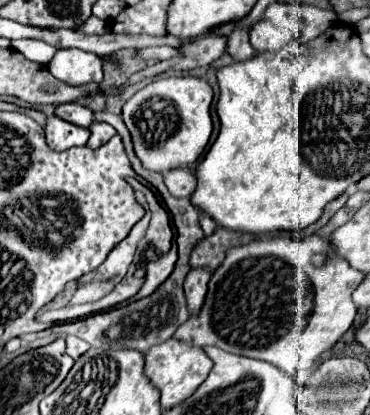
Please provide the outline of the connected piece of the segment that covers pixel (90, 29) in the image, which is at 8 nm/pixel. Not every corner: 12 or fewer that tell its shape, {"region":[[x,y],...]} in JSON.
{"region":[[90,16],[82,28],[84,34],[106,34],[110,24]]}

